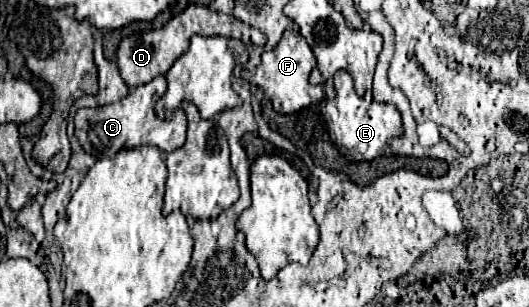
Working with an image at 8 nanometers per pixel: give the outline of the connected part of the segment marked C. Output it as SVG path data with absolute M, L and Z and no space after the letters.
M157 76L147 84L141 84L133 88L125 98L97 108L79 108L75 114L75 136L79 138L85 152L89 152L95 158L107 158L117 154L121 148L151 144L161 148L163 152L177 150L185 142L187 132L187 120L185 112L179 108L175 110L171 120L161 120L155 114L155 102L165 94L167 90L167 78Z

